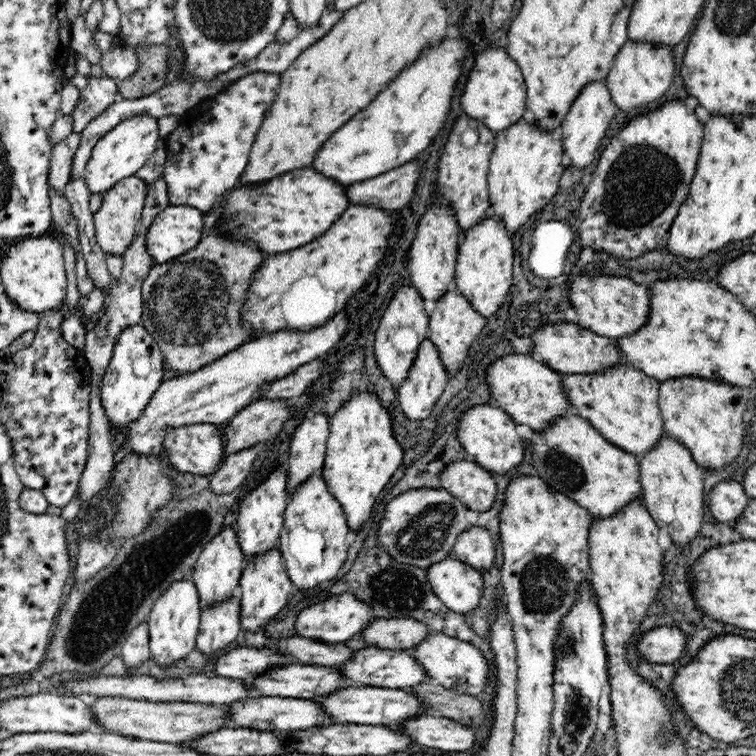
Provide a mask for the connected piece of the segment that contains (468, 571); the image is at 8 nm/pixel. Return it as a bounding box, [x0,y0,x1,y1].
[426,558,483,615]

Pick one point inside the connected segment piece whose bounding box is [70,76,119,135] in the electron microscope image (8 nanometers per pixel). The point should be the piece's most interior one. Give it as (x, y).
(99, 93)

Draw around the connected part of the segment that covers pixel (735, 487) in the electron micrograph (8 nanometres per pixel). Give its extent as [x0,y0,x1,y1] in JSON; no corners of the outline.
[709,480,749,525]

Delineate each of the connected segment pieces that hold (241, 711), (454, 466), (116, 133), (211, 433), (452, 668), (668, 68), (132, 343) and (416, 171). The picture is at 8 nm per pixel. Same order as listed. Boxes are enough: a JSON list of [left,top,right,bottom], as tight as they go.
[[229,696,332,732],[440,459,496,512],[85,114,160,195],[163,423,226,478],[412,632,494,697],[605,40,676,114],[101,323,164,436],[347,159,422,212]]

